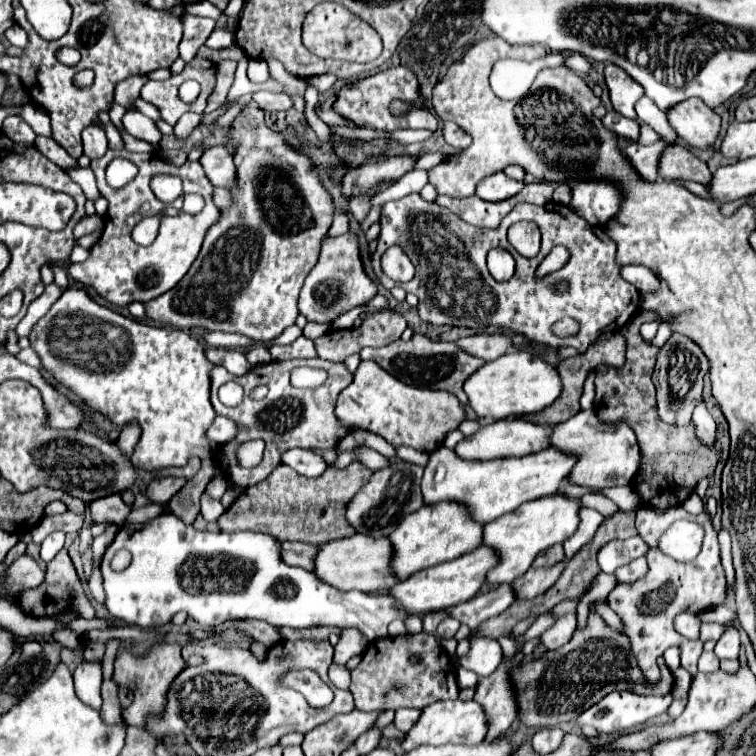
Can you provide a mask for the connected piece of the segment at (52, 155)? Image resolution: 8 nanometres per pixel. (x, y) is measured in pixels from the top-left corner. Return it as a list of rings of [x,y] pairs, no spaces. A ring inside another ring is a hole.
[[[38,135],[36,141],[34,141],[34,145],[36,145],[50,161],[54,161],[58,167],[62,167],[64,171],[68,171],[68,169],[78,169],[78,161],[72,159],[72,157],[66,153],[66,149],[60,147],[56,141]]]

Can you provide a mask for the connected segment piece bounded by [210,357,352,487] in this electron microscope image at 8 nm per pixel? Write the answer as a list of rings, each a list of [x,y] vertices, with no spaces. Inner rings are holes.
[[[314,357],[314,359],[272,361],[272,363],[266,363],[266,365],[256,365],[254,369],[250,369],[242,377],[230,375],[224,367],[216,367],[212,371],[212,391],[210,391],[212,405],[214,405],[218,415],[230,417],[238,425],[238,435],[232,441],[220,445],[218,451],[216,451],[218,467],[222,469],[222,473],[226,477],[232,477],[232,481],[236,485],[240,485],[240,487],[252,487],[252,485],[264,481],[278,467],[280,457],[282,457],[282,453],[286,449],[302,447],[302,449],[322,451],[322,449],[334,447],[336,439],[340,439],[342,435],[348,433],[348,429],[342,429],[342,425],[334,417],[334,407],[336,407],[336,399],[338,399],[340,391],[346,389],[350,385],[350,381],[352,381],[352,373],[346,371],[344,363],[330,363],[330,361],[324,361],[324,359],[318,359],[318,357]],[[294,367],[326,367],[328,379],[326,379],[326,383],[322,383],[316,389],[296,389],[290,383],[290,373],[292,373]],[[226,381],[236,381],[236,383],[240,383],[244,387],[244,401],[238,407],[226,407],[218,399],[218,389]],[[258,385],[266,385],[268,387],[268,397],[264,397],[262,401],[254,401],[250,397],[250,393]],[[240,433],[244,433],[244,435],[240,435]],[[254,437],[262,437],[266,441],[264,459],[262,459],[262,463],[258,467],[246,471],[246,469],[238,467],[234,451],[236,451],[236,447],[240,443],[244,443],[248,439],[254,439]]]

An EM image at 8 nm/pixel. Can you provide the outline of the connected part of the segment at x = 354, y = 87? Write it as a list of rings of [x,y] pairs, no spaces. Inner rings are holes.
[[[394,67],[394,69],[386,69],[380,71],[372,77],[360,79],[358,83],[352,83],[348,87],[342,87],[338,93],[338,99],[334,103],[334,111],[338,111],[340,115],[356,121],[362,127],[370,127],[370,129],[400,129],[400,127],[408,127],[408,129],[418,130],[424,129],[434,132],[436,130],[436,117],[418,105],[418,85],[416,85],[416,75],[410,69],[402,69],[402,67]],[[394,99],[402,99],[410,105],[410,111],[404,111],[402,115],[394,115],[390,111],[390,105]]]

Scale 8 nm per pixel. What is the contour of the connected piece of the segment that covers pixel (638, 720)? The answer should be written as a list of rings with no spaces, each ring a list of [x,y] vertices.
[[[616,691],[584,711],[576,723],[578,727],[592,725],[600,733],[634,731],[656,715],[666,713],[672,703],[672,695],[640,697],[628,691]]]

